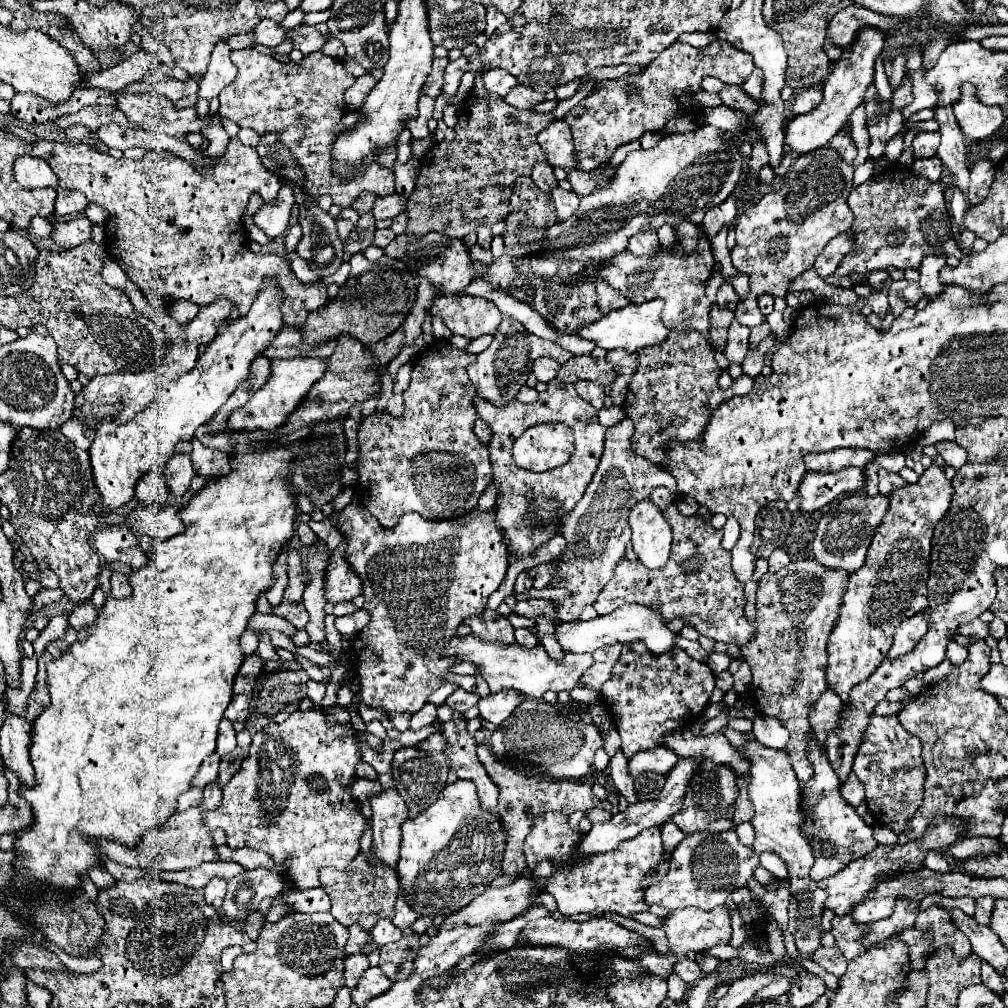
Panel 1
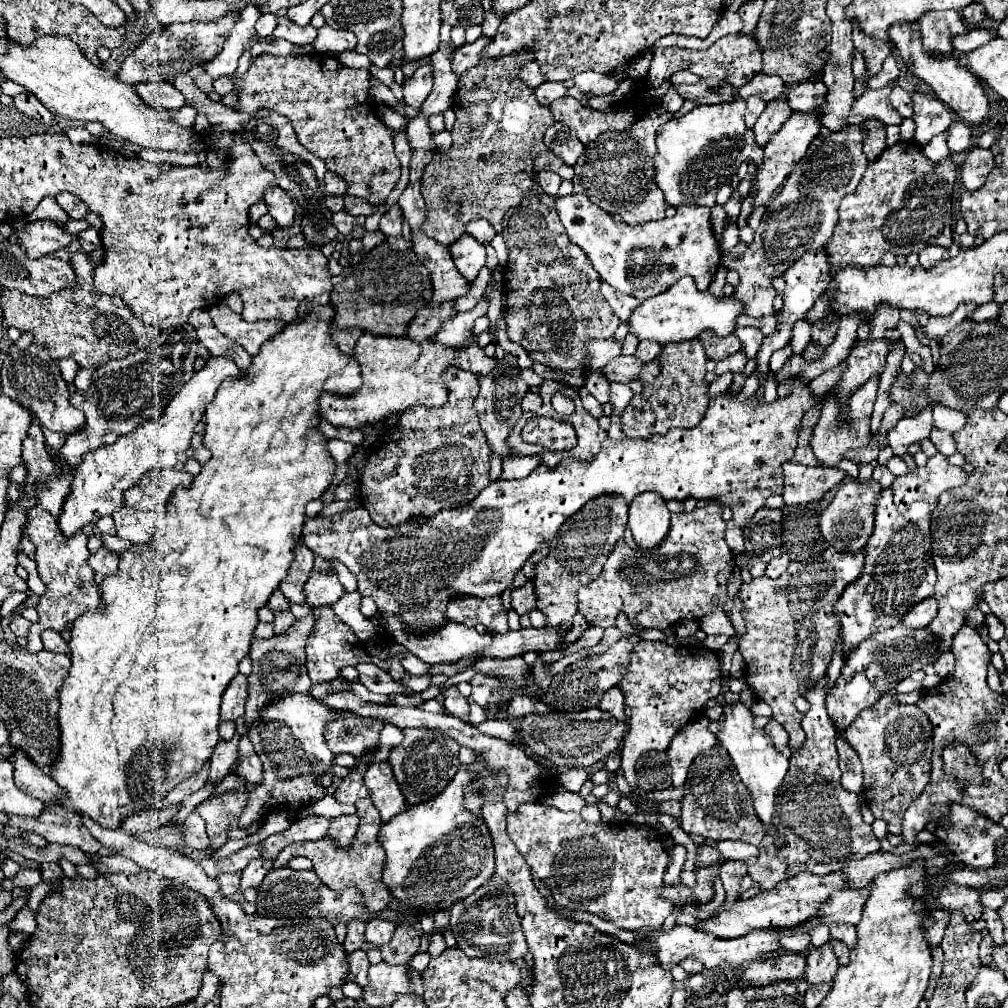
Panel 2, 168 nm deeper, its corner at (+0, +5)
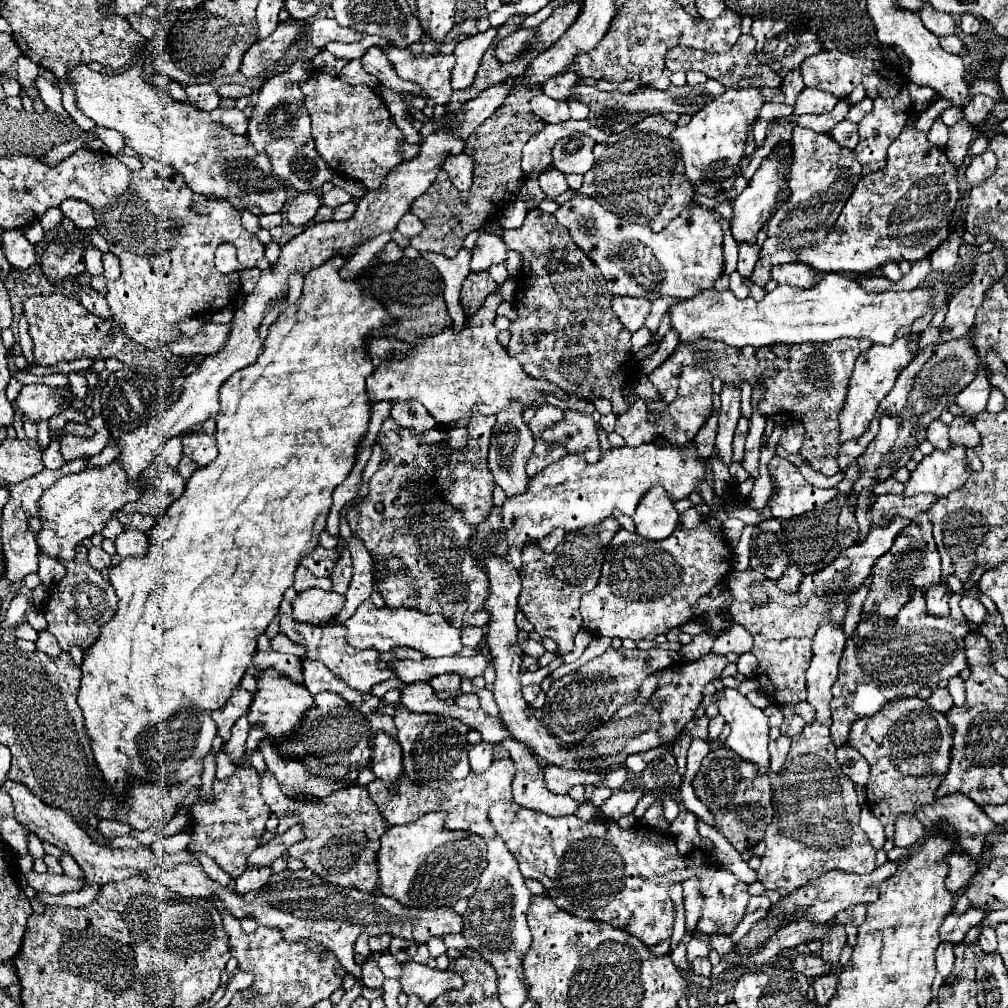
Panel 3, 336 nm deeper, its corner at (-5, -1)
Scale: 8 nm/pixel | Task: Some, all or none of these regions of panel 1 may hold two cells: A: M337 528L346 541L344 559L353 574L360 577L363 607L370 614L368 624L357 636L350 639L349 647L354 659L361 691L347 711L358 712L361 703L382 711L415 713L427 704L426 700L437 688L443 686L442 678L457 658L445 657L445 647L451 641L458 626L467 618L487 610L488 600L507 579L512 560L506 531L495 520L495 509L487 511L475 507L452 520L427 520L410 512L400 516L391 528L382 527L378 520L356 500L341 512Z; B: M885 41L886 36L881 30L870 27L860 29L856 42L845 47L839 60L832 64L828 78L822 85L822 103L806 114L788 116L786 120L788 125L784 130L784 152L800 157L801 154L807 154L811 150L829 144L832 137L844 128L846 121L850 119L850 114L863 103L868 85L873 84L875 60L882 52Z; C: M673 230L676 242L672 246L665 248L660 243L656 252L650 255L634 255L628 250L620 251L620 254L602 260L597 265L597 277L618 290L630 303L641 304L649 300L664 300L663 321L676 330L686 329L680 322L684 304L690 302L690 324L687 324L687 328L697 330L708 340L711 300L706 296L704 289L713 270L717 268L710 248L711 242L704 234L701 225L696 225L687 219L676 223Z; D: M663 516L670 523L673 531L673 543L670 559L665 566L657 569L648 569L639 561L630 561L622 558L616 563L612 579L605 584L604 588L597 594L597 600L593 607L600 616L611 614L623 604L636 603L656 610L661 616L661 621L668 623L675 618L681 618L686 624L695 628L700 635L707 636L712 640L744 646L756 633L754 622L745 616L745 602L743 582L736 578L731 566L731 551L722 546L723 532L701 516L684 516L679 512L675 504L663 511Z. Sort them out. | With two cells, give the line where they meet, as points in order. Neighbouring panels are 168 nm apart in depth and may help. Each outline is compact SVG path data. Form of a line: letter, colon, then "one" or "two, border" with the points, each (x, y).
A: one
B: one
C: one
D: one

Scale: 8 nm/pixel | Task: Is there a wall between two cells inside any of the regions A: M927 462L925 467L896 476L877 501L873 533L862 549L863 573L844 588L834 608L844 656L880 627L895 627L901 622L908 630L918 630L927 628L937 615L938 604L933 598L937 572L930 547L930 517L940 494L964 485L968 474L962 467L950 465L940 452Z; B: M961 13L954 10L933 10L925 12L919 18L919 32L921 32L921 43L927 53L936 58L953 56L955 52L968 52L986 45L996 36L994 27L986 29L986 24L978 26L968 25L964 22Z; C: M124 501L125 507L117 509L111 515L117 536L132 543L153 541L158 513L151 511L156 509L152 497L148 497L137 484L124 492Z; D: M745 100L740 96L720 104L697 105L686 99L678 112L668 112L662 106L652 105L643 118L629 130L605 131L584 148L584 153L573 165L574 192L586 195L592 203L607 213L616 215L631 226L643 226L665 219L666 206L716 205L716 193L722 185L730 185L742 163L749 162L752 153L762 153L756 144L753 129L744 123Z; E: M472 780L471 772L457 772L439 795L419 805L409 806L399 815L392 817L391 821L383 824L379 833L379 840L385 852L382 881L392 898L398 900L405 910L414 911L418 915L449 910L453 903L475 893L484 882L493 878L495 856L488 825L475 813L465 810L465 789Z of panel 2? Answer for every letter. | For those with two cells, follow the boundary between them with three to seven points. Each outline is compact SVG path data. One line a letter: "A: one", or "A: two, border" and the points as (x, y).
A: two, border (932, 597), (924, 598), (914, 604), (904, 614), (901, 621)
B: two, border (974, 26), (951, 41), (955, 51)
C: two, border (125, 506), (138, 509), (150, 510)
D: two, border (697, 105), (678, 118), (664, 122), (654, 135), (653, 181), (663, 194), (666, 205)
E: one

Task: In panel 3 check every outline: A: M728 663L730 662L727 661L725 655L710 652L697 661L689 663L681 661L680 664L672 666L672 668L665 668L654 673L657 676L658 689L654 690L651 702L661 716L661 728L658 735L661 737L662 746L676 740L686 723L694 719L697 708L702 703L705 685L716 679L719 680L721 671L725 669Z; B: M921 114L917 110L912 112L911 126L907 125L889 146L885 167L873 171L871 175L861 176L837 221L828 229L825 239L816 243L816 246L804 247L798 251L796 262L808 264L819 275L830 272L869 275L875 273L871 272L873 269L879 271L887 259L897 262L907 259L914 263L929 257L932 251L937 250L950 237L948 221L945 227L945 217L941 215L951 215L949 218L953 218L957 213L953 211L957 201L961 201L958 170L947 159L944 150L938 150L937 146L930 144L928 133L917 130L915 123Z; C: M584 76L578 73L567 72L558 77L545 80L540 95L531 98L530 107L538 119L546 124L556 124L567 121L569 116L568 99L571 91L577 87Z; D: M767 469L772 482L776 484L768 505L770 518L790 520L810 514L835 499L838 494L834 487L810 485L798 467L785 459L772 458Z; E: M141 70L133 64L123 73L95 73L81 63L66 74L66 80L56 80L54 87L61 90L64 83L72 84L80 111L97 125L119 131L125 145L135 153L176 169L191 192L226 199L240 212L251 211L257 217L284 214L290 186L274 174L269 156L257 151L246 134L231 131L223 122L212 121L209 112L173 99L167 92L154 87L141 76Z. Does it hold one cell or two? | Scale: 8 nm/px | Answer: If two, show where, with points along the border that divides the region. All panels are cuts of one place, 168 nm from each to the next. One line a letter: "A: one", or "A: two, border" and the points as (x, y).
A: one
B: one
C: two, border (542, 92), (550, 98), (566, 102)
D: one
E: one

